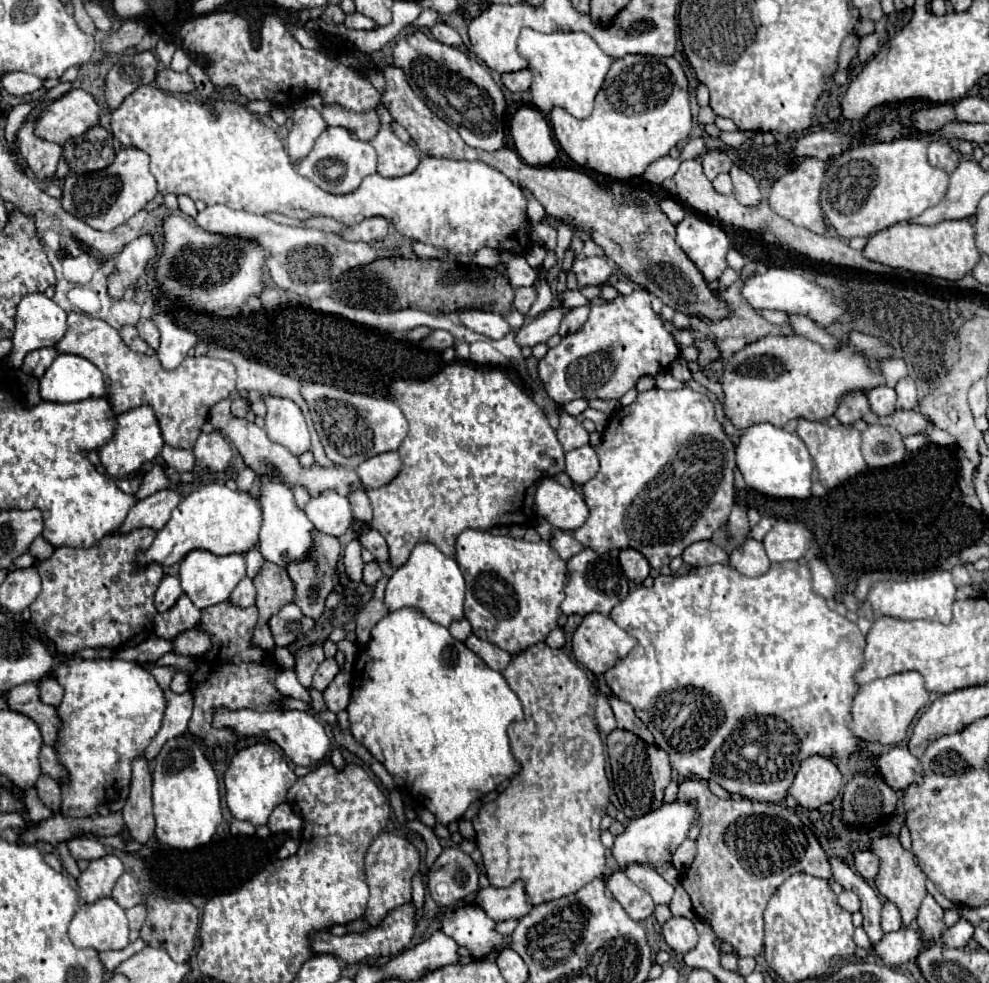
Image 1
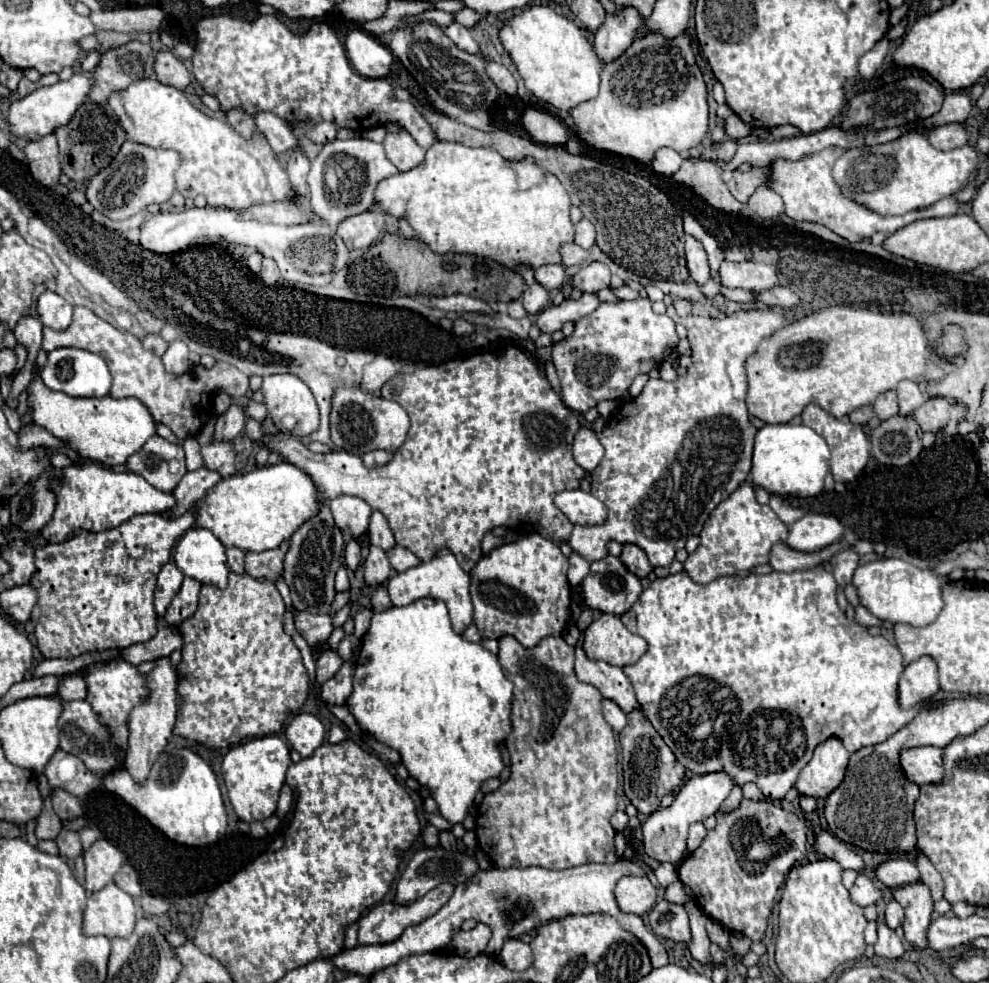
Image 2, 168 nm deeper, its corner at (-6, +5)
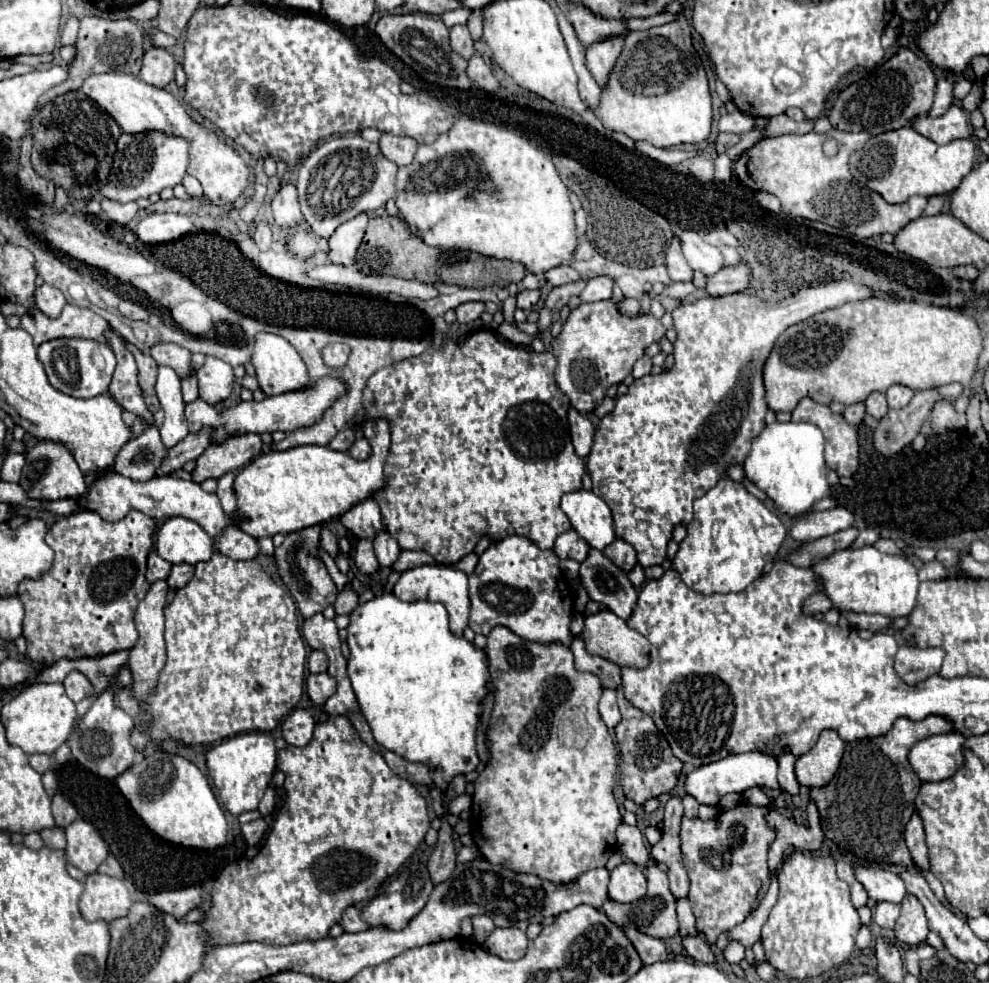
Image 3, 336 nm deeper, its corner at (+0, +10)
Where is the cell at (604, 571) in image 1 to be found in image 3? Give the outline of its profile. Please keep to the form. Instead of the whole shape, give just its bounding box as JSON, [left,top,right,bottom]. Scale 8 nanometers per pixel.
[580,551,638,619]

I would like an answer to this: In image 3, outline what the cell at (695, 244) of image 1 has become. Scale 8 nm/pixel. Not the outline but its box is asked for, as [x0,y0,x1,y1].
[666,237,692,281]

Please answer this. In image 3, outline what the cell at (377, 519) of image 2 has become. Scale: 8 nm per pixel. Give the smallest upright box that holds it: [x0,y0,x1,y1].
[374,531,400,567]

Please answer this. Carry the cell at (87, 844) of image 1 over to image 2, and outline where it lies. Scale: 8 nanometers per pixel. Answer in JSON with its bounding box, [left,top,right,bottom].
[56,830,82,860]

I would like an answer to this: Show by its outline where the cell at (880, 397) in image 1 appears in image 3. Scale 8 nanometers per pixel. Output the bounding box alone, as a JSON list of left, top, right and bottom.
[864,393,888,419]

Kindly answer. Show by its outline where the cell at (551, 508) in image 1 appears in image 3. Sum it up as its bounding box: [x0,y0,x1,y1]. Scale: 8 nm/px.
[562,491,614,549]

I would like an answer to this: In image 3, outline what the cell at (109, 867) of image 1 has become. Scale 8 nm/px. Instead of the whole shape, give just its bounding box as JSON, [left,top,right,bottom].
[64,819,108,875]

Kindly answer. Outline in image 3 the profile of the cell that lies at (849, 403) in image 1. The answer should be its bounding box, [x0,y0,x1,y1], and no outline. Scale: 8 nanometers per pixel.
[844,403,866,425]

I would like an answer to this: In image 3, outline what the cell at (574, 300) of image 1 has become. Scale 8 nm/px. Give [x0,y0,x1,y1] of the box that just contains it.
[620,299,642,315]

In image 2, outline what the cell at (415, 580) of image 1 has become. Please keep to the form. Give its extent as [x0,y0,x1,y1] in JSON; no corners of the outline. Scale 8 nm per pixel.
[388,548,472,634]

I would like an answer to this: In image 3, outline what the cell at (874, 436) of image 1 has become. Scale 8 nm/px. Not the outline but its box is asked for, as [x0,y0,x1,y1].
[874,389,942,457]

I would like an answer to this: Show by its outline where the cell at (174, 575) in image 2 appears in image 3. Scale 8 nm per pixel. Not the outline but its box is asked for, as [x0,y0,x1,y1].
[146,549,172,583]

